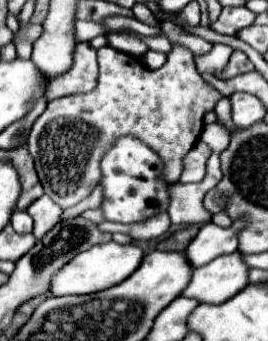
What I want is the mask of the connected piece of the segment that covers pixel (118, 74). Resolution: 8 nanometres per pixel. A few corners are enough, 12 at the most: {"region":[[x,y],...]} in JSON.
{"region":[[171,43],[149,69],[101,47],[91,93],[49,101],[27,149],[61,209],[131,135],[177,183],[223,97]]}

